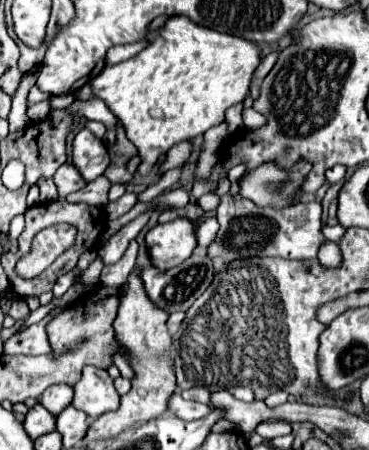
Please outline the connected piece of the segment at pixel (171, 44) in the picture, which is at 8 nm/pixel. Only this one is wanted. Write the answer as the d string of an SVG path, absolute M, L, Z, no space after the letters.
M171 16L161 29L161 36L155 36L151 44L143 48L137 56L123 60L115 66L107 66L97 78L91 80L95 96L101 98L109 106L109 110L121 120L127 138L137 146L141 156L141 176L149 174L157 164L157 158L165 154L171 146L183 140L191 140L221 124L225 120L225 110L247 98L253 72L261 62L261 50L257 44L239 36L199 26L185 16Z

